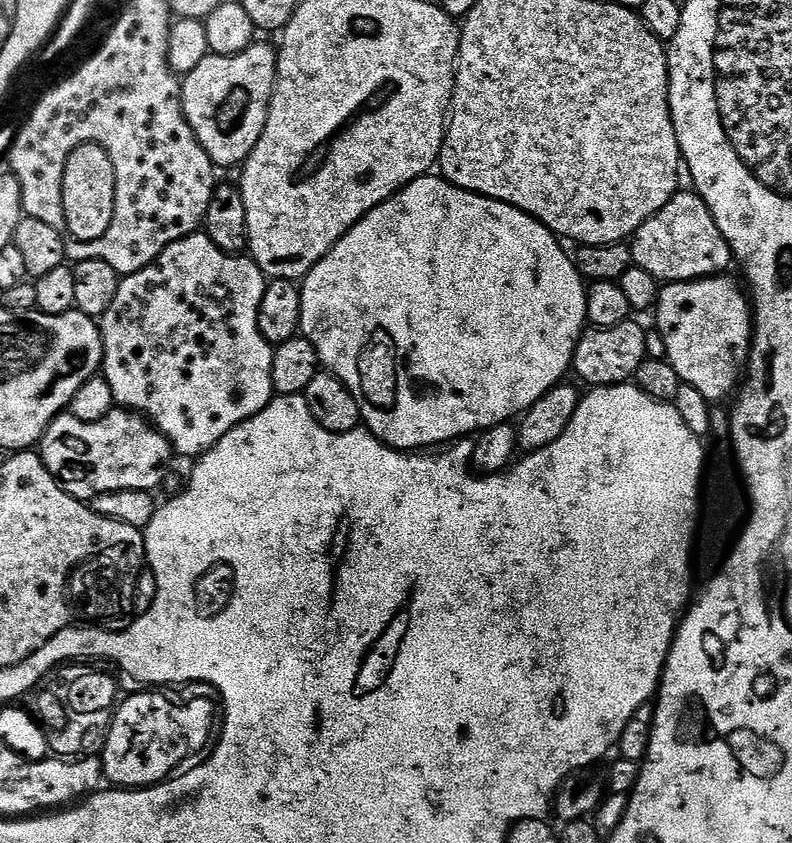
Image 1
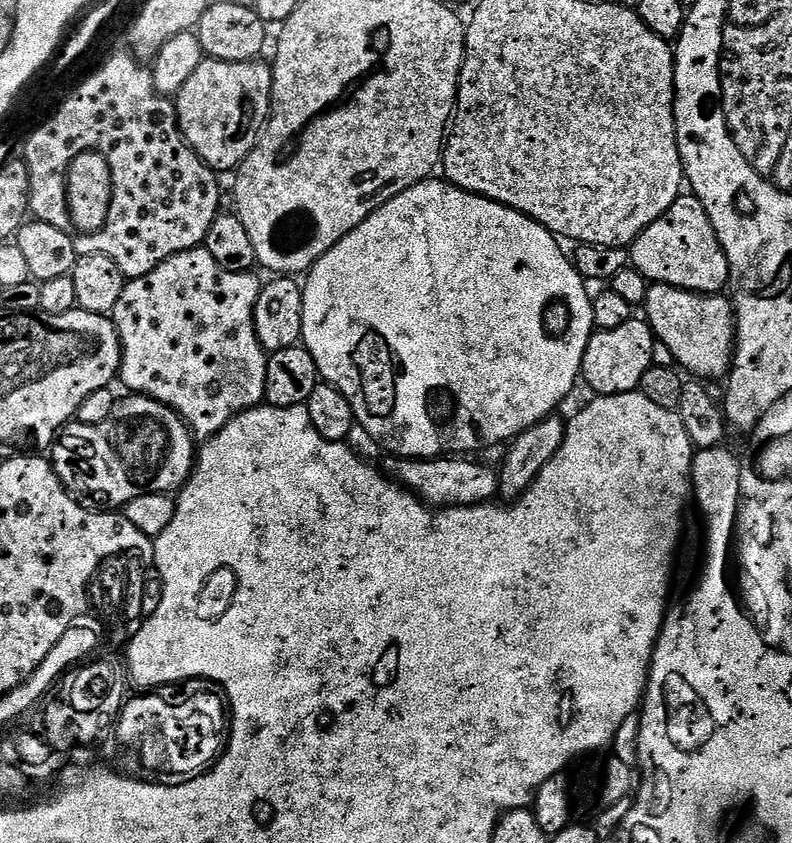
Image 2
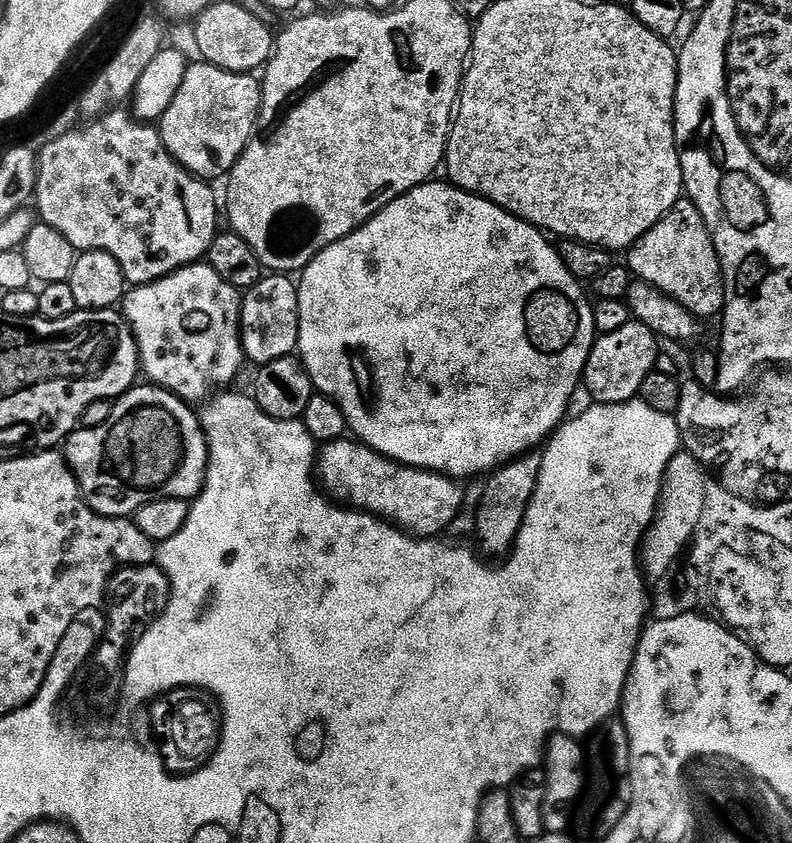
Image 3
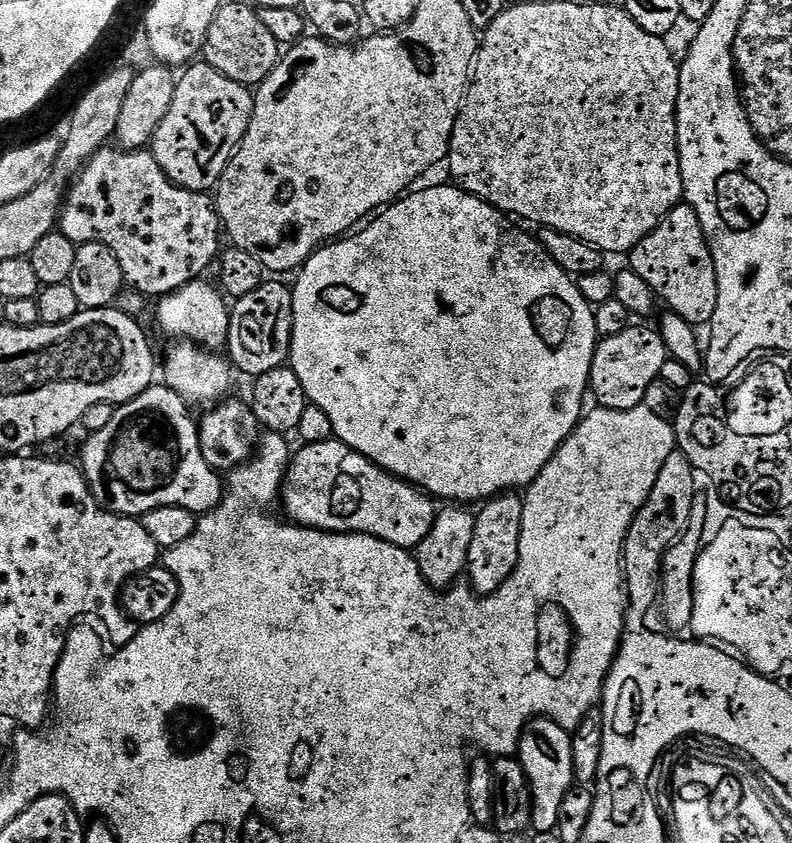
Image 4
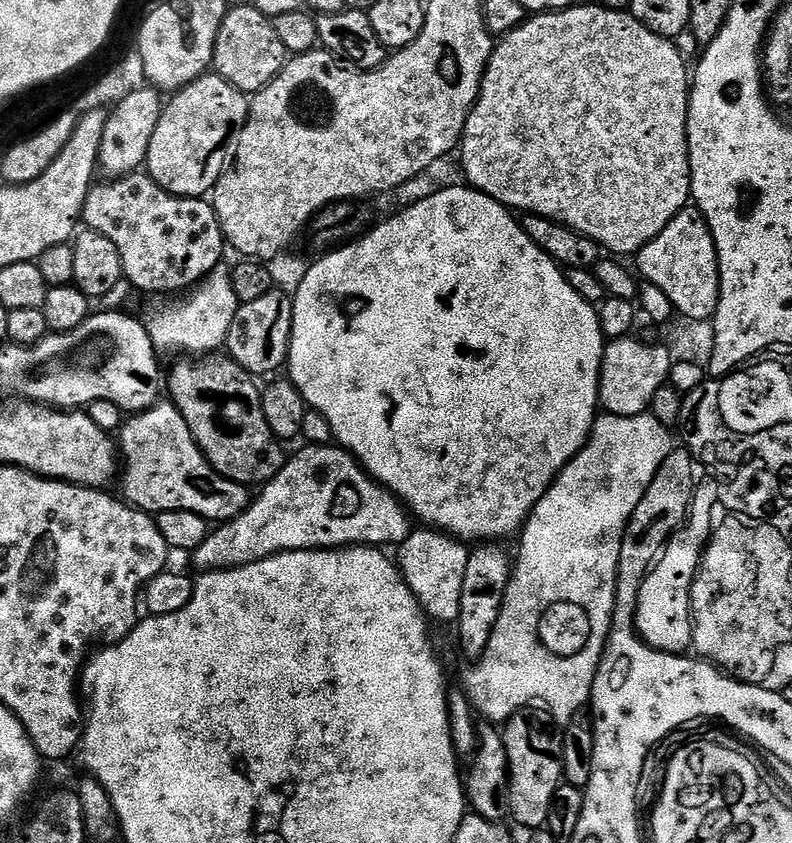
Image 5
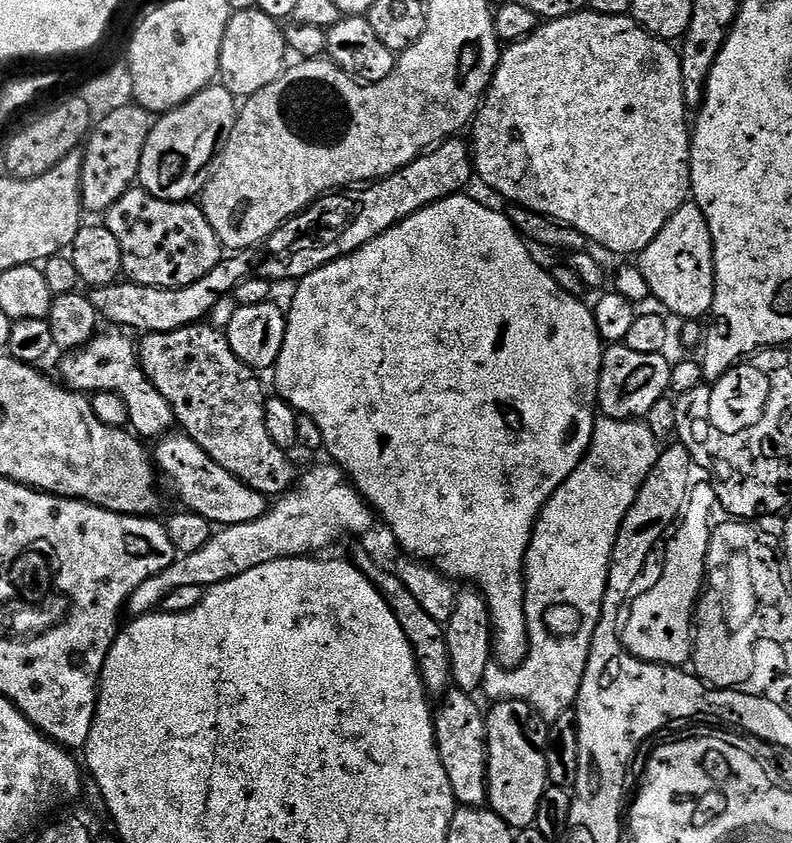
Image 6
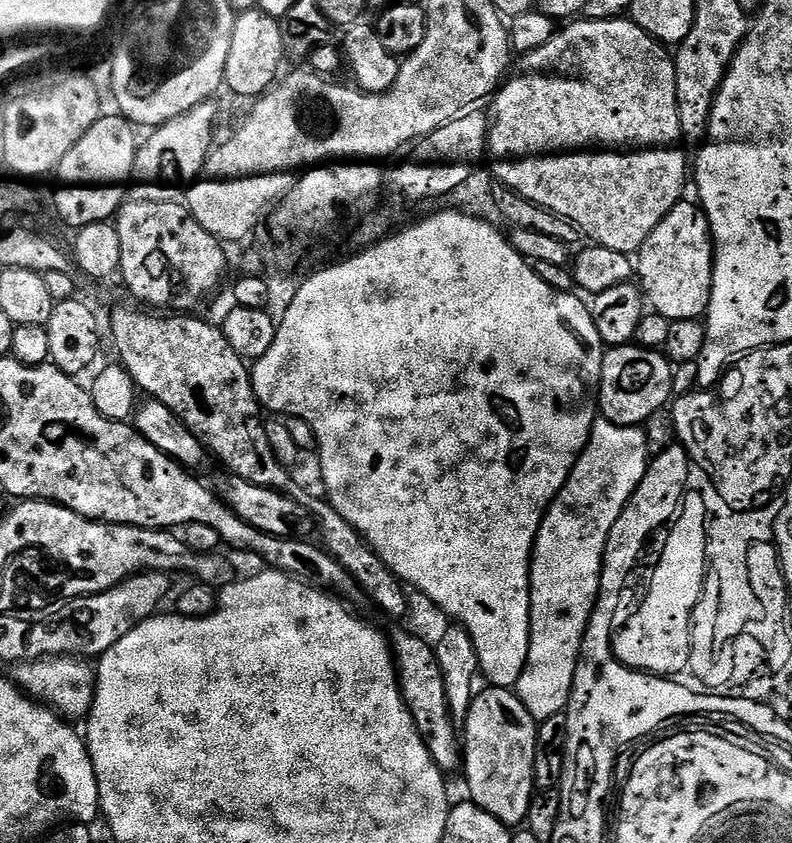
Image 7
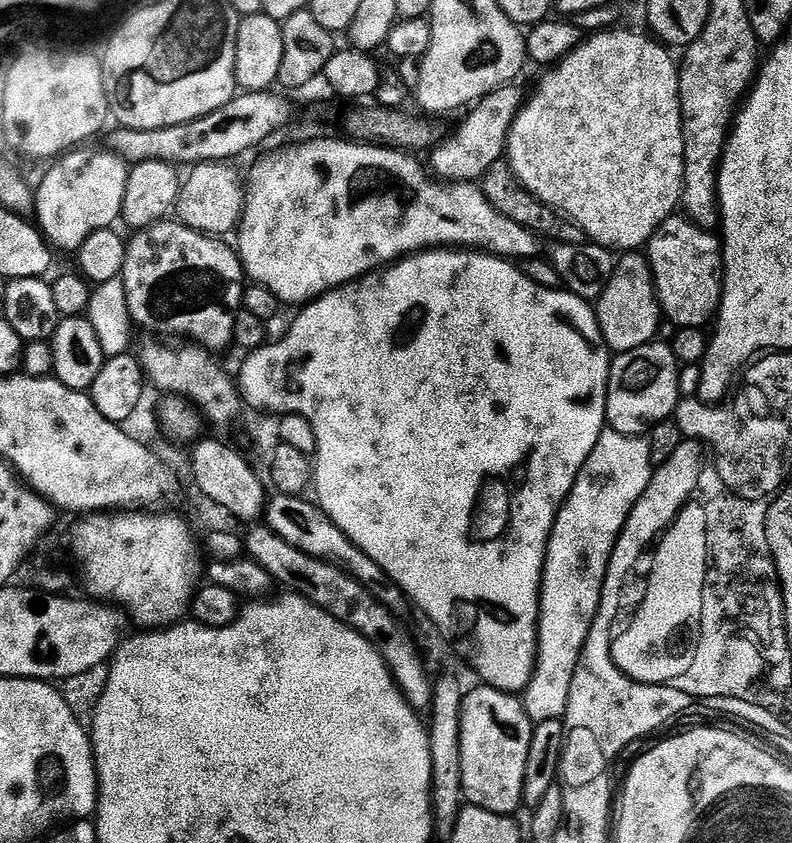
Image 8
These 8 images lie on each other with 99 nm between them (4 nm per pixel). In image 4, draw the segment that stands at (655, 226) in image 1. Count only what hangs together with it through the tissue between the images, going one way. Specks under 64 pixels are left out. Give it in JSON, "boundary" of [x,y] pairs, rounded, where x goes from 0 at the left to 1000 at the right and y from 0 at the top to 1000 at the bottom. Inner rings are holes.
{"boundary":[[[860,240],[843,250],[835,266],[816,282],[811,282],[811,287],[806,287],[803,294],[798,295],[795,307],[798,307],[797,321],[803,323],[806,330],[811,330],[811,335],[816,335],[837,359],[840,356],[847,369],[866,377],[866,382],[871,382],[875,387],[898,386],[902,368],[907,363],[904,312],[899,305],[891,278],[886,273],[886,263],[872,244],[866,240]]]}

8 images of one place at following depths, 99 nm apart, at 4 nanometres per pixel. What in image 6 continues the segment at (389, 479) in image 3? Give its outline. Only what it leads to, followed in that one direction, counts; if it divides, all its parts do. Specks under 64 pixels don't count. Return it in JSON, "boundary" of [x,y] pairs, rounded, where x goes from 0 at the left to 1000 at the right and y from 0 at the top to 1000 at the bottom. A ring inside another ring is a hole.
{"boundary":[[[423,549],[399,550],[380,563],[369,580],[359,585],[321,619],[289,622],[269,630],[265,643],[245,657],[223,658],[222,665],[194,686],[184,686],[162,712],[160,725],[168,732],[186,731],[206,718],[210,705],[230,695],[250,695],[259,700],[271,693],[301,686],[321,671],[331,671],[347,664],[389,662],[404,657],[433,636],[455,636],[470,626],[472,604],[451,584],[444,571],[434,563],[434,556]]]}

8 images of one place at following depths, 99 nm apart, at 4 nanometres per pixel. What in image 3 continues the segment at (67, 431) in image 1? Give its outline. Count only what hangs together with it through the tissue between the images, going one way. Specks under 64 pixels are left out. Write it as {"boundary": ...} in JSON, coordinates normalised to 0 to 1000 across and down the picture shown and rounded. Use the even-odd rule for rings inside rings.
{"boundary":[[[191,453],[179,456],[168,458],[143,478],[139,496],[129,501],[129,505],[97,507],[80,528],[80,540],[87,555],[96,561],[101,585],[124,612],[162,614],[184,595],[205,591],[241,595],[258,579],[263,556],[263,518],[253,505],[251,492],[218,465],[198,460]]]}

